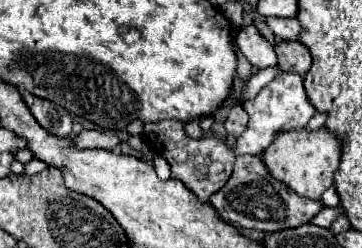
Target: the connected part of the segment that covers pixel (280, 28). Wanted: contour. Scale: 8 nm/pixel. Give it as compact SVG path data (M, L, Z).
M267 18L267 26L277 36L277 40L297 40L301 30L297 18Z

